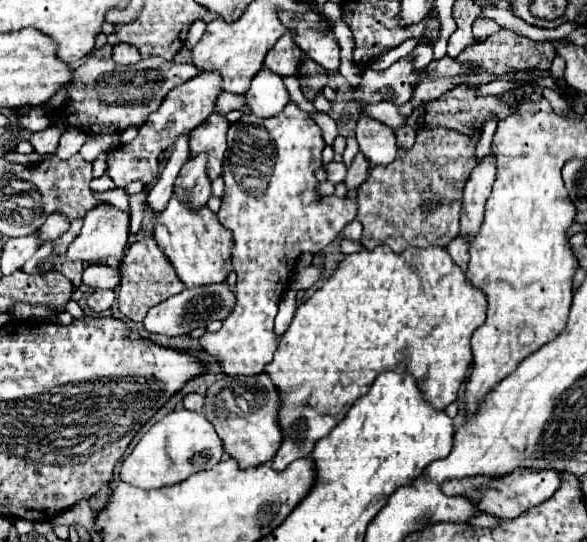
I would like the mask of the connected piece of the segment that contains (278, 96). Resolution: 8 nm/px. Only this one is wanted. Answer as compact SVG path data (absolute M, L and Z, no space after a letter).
M262 68L254 78L252 86L246 94L246 104L248 108L260 116L260 118L270 118L282 112L282 108L288 104L290 96L284 88L282 76L276 76L274 72L268 72Z

